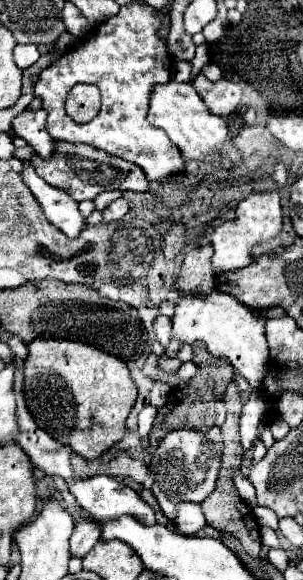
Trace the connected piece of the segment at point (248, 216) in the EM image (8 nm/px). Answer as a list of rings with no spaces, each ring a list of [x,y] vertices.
[[[276,191],[272,193],[252,193],[244,201],[236,205],[236,215],[230,221],[224,221],[222,225],[214,227],[210,239],[214,247],[214,257],[212,257],[212,269],[214,275],[220,273],[230,273],[238,271],[254,261],[252,247],[266,243],[274,239],[282,231],[282,207],[280,207],[280,195]]]

